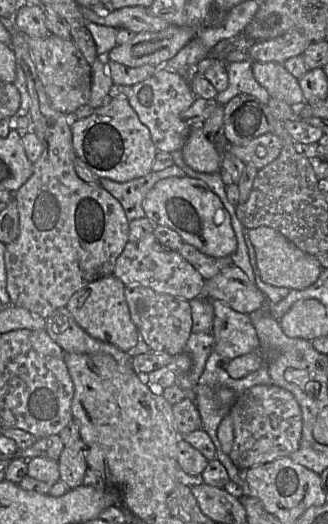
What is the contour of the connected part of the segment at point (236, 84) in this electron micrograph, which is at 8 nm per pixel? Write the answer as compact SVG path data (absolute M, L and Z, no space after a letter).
M247 59L241 62L227 63L228 87L218 92L215 100L224 106L238 94L249 94L263 104L267 104L271 96L255 79L252 71L253 61Z

